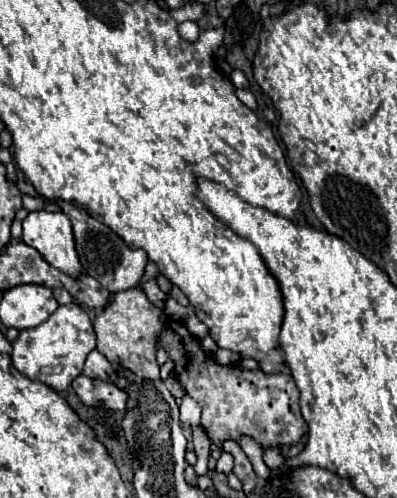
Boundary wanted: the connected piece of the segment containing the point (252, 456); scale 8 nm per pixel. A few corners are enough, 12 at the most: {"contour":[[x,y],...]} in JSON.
{"contour":[[246,434],[238,446],[252,462],[256,474],[264,480],[270,470],[262,464],[262,448]]}

